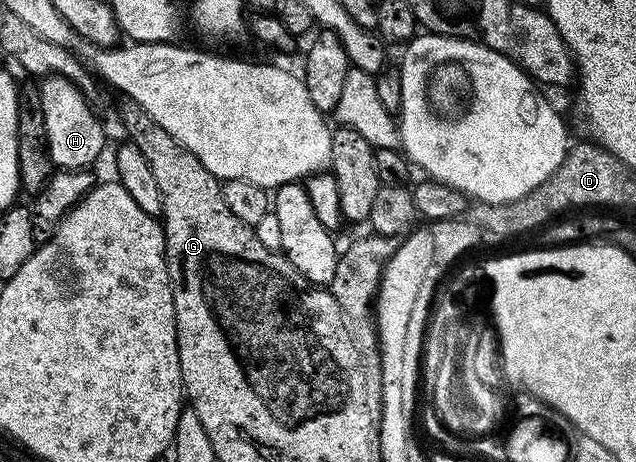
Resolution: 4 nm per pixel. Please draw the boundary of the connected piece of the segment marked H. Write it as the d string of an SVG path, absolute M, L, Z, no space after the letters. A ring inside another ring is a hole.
M46 76L39 83L43 101L43 118L47 121L47 145L54 168L89 169L105 147L105 127L89 107L83 93L65 77Z

